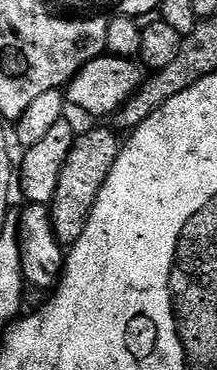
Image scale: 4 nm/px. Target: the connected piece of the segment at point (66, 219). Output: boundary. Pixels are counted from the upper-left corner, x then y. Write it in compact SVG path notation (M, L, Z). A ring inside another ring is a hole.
M110 127L108 128L91 128L88 132L80 131L69 150L69 158L65 158L65 166L61 166L61 179L57 182L57 194L53 194L49 205L53 234L61 245L70 246L79 241L87 225L89 214L97 202L97 194L117 162L121 151L121 140L114 136L116 133Z

